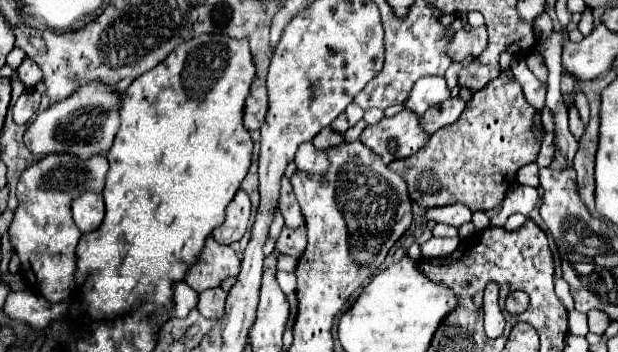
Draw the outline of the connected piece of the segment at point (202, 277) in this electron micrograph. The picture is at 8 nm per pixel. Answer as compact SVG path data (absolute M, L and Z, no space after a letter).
M213 237L205 241L205 247L199 255L199 261L189 269L185 283L197 293L219 287L227 277L237 277L241 261L235 251L227 245L219 245Z

